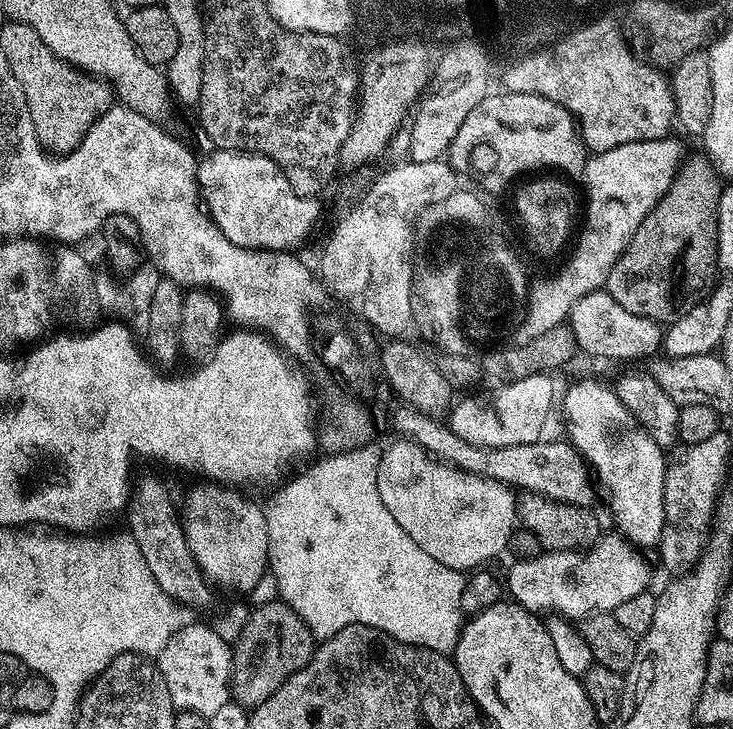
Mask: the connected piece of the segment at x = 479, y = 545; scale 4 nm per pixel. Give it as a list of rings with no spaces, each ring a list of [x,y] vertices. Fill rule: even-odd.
[[[403,438],[393,439],[389,448],[380,454],[378,466],[378,494],[382,494],[382,506],[394,514],[394,522],[416,543],[434,562],[450,566],[454,570],[467,573],[479,569],[487,560],[492,560],[500,551],[512,543],[512,534],[518,528],[518,496],[506,484],[497,480],[487,480],[469,472],[459,472],[447,464],[423,452],[417,444]]]

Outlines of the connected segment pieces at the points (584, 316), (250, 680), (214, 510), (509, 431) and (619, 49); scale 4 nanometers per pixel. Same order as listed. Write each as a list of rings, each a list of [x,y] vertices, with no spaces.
[[[607,290],[591,292],[586,294],[586,298],[578,298],[572,311],[568,313],[567,323],[576,339],[577,349],[583,355],[585,352],[588,356],[601,356],[604,360],[647,361],[661,351],[664,342],[661,325],[638,314],[630,314],[630,310],[614,302]]]
[[[273,598],[269,604],[247,613],[244,627],[240,629],[232,648],[232,693],[237,704],[251,710],[257,708],[286,678],[302,670],[318,647],[311,629],[289,604]]]
[[[204,487],[208,488],[190,495],[188,505],[182,508],[182,523],[190,550],[205,575],[213,581],[221,580],[236,592],[252,592],[269,571],[265,509],[260,509],[252,500],[232,494],[231,489]]]
[[[541,374],[538,376],[531,376],[530,378],[522,378],[518,382],[513,384],[502,384],[496,387],[493,387],[493,392],[489,396],[472,396],[476,394],[468,394],[465,400],[457,399],[453,403],[450,411],[446,416],[446,423],[452,431],[458,434],[458,438],[462,438],[466,442],[470,442],[474,446],[482,446],[483,448],[501,448],[502,446],[522,446],[523,444],[533,444],[534,441],[541,439],[545,435],[544,427],[548,424],[548,415],[552,412],[552,395],[555,394],[556,388],[552,385],[553,377],[548,374]]]
[[[589,28],[585,32],[580,32],[579,35],[572,36],[572,39],[564,41],[560,48],[554,50],[553,53],[541,53],[540,56],[533,56],[532,59],[524,60],[524,63],[515,64],[511,72],[502,72],[503,87],[510,92],[518,94],[532,94],[541,96],[550,102],[554,102],[558,106],[562,106],[576,121],[580,139],[584,142],[584,147],[589,153],[605,152],[606,150],[614,150],[614,146],[625,144],[626,142],[638,142],[639,140],[660,140],[662,137],[669,135],[673,131],[674,125],[677,123],[676,107],[672,101],[672,89],[668,80],[656,79],[654,72],[655,67],[647,66],[644,68],[645,61],[629,46],[629,43],[624,41],[616,41],[616,32],[609,32],[608,28]]]

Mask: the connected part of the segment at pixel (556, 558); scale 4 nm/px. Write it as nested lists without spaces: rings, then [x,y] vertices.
[[[605,535],[598,540],[583,555],[579,551],[574,552],[550,552],[545,551],[543,556],[530,558],[529,560],[516,560],[513,568],[506,576],[506,592],[515,603],[520,604],[527,612],[545,614],[552,612],[557,617],[569,622],[580,622],[589,616],[595,616],[597,612],[615,613],[622,602],[634,598],[634,594],[642,594],[649,587],[648,568],[636,557],[637,549],[622,539],[619,535]]]

